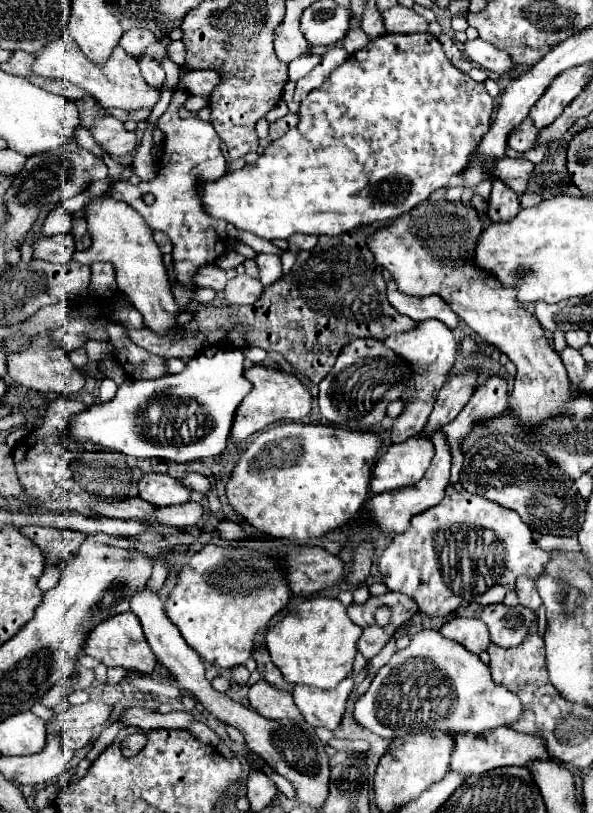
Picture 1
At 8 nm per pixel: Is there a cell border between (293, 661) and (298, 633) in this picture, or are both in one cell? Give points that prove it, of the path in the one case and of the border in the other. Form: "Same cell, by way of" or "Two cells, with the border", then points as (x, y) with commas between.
Same cell, by way of (291, 661)

